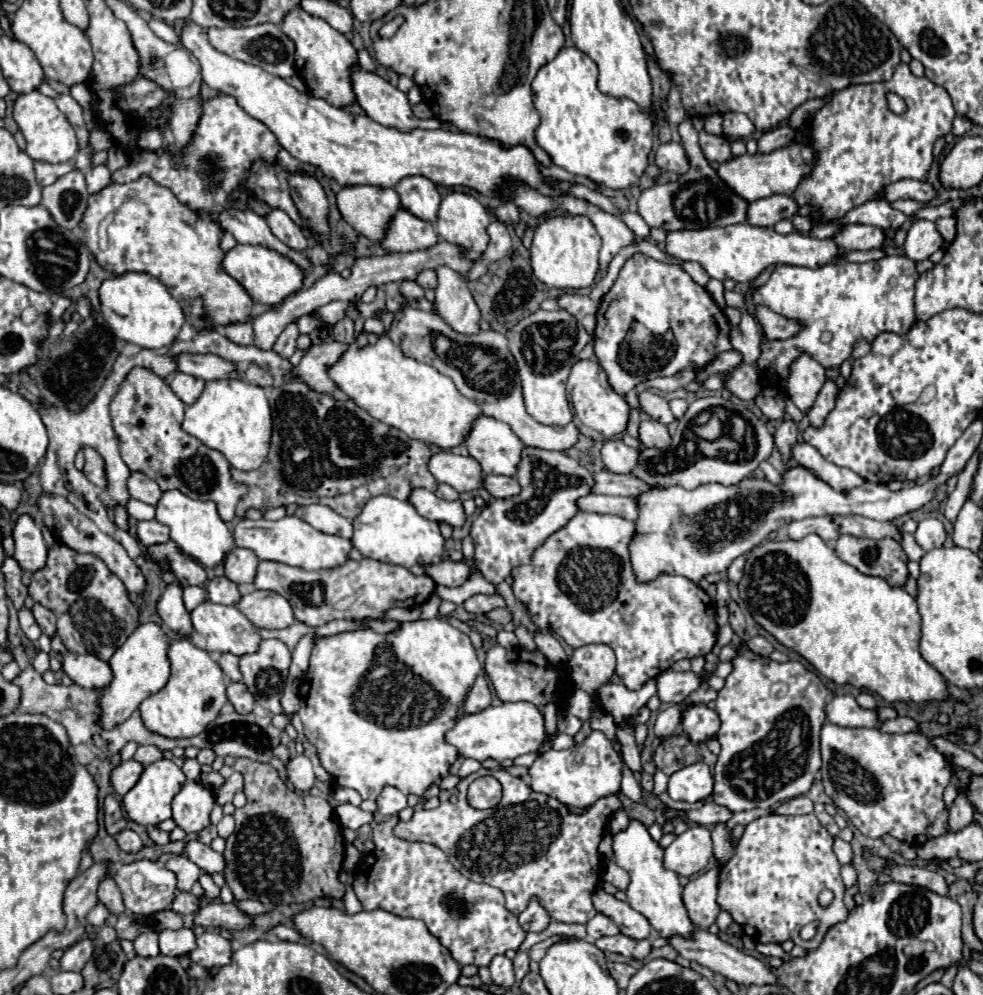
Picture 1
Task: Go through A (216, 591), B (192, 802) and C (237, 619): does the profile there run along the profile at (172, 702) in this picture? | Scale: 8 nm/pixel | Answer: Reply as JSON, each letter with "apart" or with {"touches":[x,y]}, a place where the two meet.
{"A":"apart","B":"apart","C":{"touches":[200,647]}}

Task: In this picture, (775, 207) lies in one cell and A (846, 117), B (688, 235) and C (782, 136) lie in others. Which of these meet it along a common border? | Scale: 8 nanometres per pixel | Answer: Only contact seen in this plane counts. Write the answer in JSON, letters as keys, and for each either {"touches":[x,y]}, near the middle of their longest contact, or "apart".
{"A":{"touches":[795,200]},"B":{"touches":[758,226]},"C":"apart"}

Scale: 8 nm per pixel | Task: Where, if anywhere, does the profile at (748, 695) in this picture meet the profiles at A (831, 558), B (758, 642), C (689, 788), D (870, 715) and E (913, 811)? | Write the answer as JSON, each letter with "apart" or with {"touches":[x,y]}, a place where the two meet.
{"A":{"touches":[819,674]},"B":{"touches":[755,652]},"C":{"touches":[712,784]},"D":{"touches":[826,706]},"E":{"touches":[820,747]}}

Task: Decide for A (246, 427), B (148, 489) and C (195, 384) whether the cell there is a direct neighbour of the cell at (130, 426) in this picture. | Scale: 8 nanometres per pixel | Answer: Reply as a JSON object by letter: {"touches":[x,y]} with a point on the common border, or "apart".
{"A":{"touches":[201,440]},"B":{"touches":[150,477]},"C":{"touches":[175,393]}}

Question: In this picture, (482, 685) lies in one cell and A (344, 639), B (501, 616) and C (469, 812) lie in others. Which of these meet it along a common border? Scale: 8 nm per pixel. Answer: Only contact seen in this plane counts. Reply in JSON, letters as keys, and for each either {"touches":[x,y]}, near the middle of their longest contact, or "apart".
{"A":{"touches":[468,690]},"B":"apart","C":"apart"}

